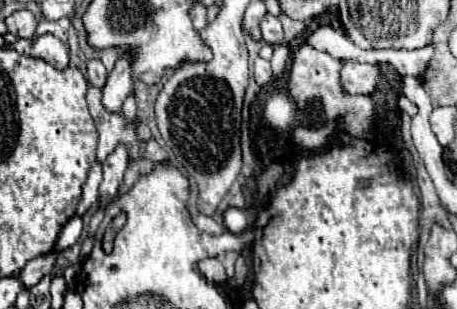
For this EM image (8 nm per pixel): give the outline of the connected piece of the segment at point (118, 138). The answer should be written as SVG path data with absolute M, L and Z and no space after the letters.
M88 88L88 106L90 106L90 114L96 122L96 130L98 130L98 148L96 148L96 160L104 162L106 156L118 146L118 144L126 144L130 150L130 156L138 158L138 138L136 138L136 124L126 126L122 114L110 114L104 110L104 106L100 104L102 98L102 90L98 88Z

